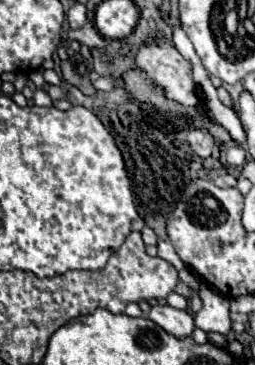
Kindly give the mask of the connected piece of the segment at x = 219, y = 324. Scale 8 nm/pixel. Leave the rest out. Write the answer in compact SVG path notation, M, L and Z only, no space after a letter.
M202 283L198 289L198 295L202 297L204 305L202 309L196 313L196 327L200 327L202 331L216 331L222 335L228 335L232 329L232 321L230 321L230 303L226 297L222 297L214 287Z

